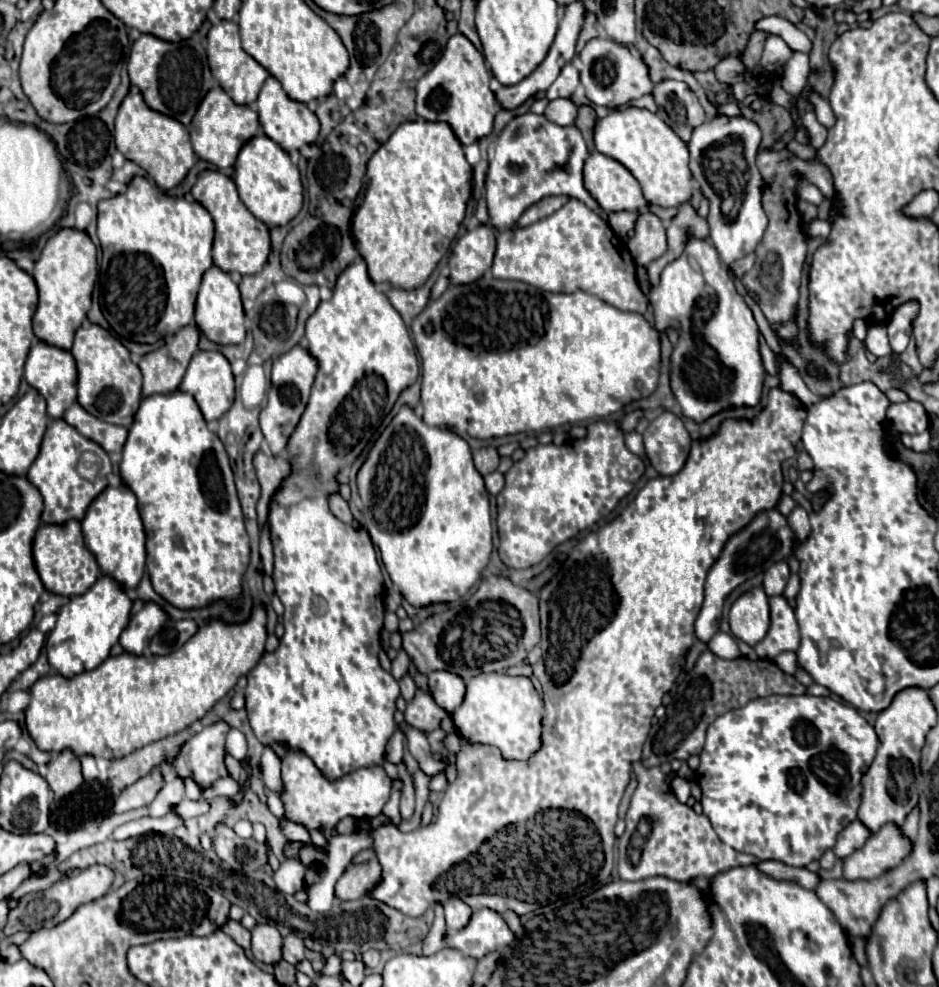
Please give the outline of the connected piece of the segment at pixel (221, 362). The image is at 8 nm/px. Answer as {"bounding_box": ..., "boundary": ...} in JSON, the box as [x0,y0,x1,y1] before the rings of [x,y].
{"bounding_box":[180,350,234,422],"boundary":[[[200,350],[192,356],[184,380],[180,384],[182,392],[188,392],[196,398],[206,422],[220,418],[234,402],[234,374],[228,358],[218,350]]]}

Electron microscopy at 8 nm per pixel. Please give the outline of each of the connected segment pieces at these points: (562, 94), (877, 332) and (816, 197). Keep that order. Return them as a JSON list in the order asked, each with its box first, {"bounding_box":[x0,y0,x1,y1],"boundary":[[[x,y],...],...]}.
[{"bounding_box":[546,62,580,100],"boundary":[[[568,62],[562,68],[560,76],[554,80],[554,84],[546,90],[546,98],[548,100],[554,100],[554,98],[570,98],[574,94],[574,90],[576,90],[578,84],[580,84],[578,70],[576,70],[576,66],[572,62]]]},{"bounding_box":[864,324,892,354],"boundary":[[[870,324],[864,344],[872,354],[890,354],[892,352],[892,348],[888,346],[888,334],[886,334],[884,324]]]},{"bounding_box":[800,182,824,204],"boundary":[[[802,182],[802,186],[800,186],[800,198],[808,200],[812,204],[820,204],[824,200],[822,192],[814,184],[810,184],[810,182]]]}]

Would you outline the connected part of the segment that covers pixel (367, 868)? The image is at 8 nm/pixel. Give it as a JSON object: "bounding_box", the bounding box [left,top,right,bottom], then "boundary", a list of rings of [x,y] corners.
{"bounding_box":[334,858,382,900],"boundary":[[[376,858],[364,864],[348,866],[340,876],[340,880],[336,882],[336,888],[334,888],[336,898],[358,900],[368,892],[372,892],[380,884],[380,878],[382,878],[382,866]]]}

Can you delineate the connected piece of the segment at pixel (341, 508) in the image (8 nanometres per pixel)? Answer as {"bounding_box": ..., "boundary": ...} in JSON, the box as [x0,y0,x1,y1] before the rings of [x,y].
{"bounding_box":[328,494,352,524],"boundary":[[[330,494],[330,496],[328,496],[328,504],[330,504],[330,512],[332,512],[338,520],[342,520],[342,522],[346,522],[346,524],[352,522],[350,508],[348,508],[346,500],[344,500],[340,494]]]}

